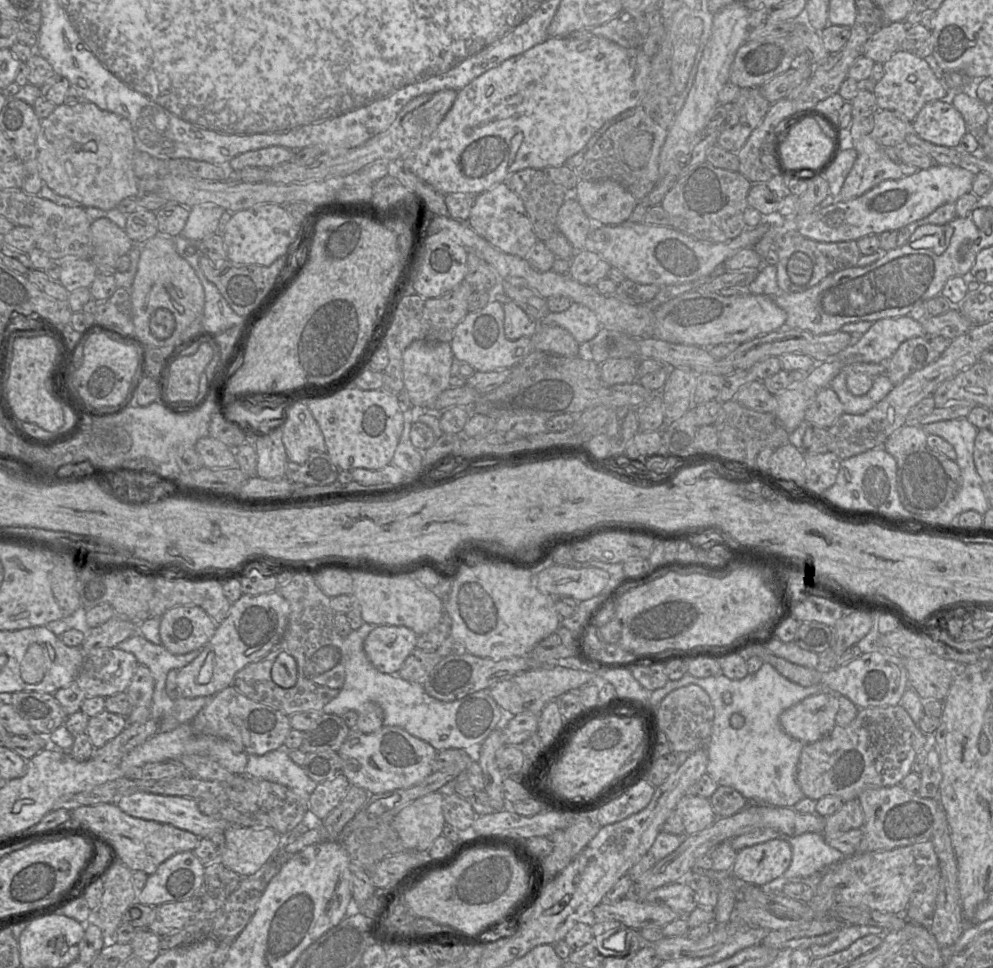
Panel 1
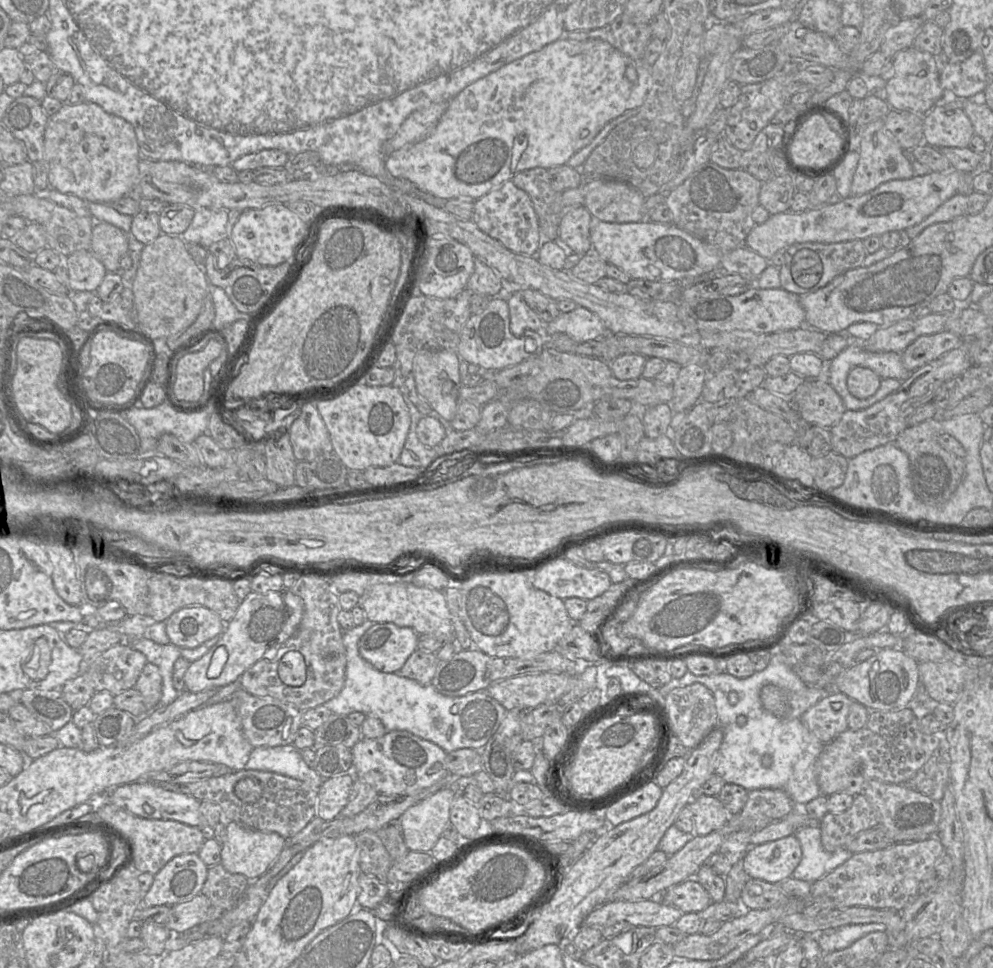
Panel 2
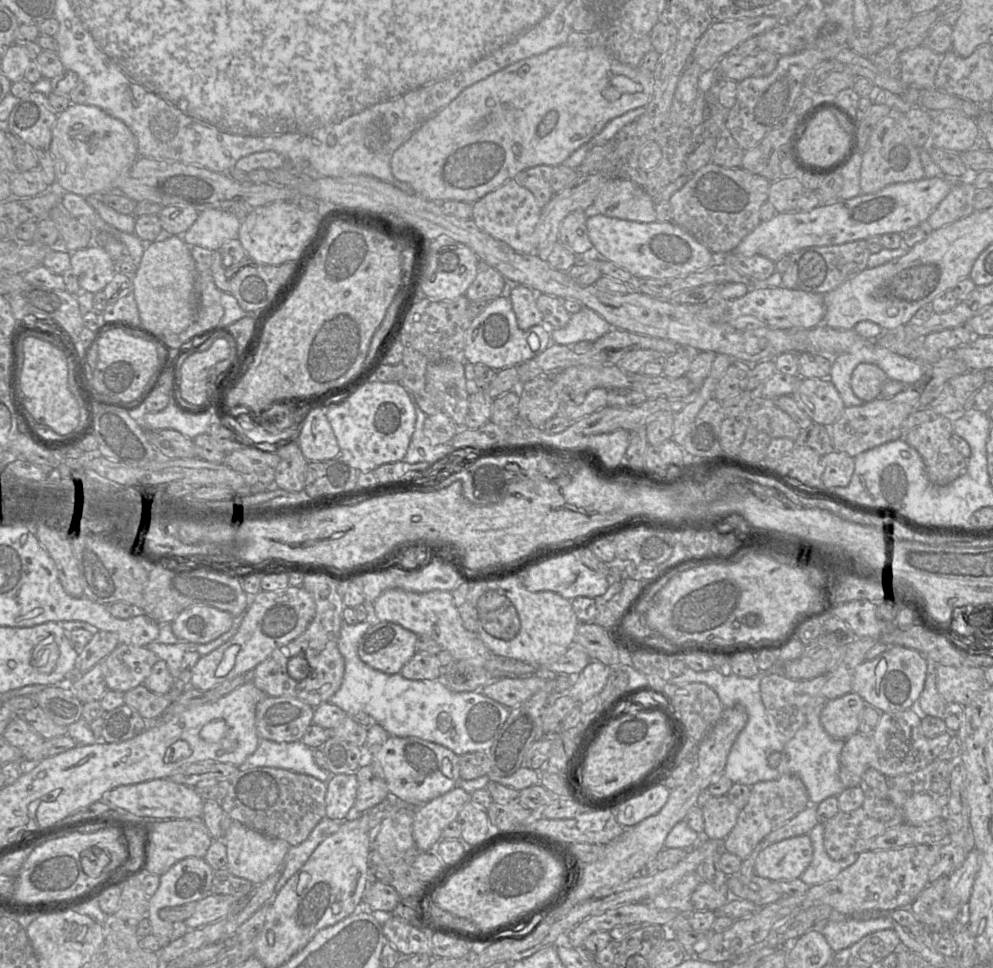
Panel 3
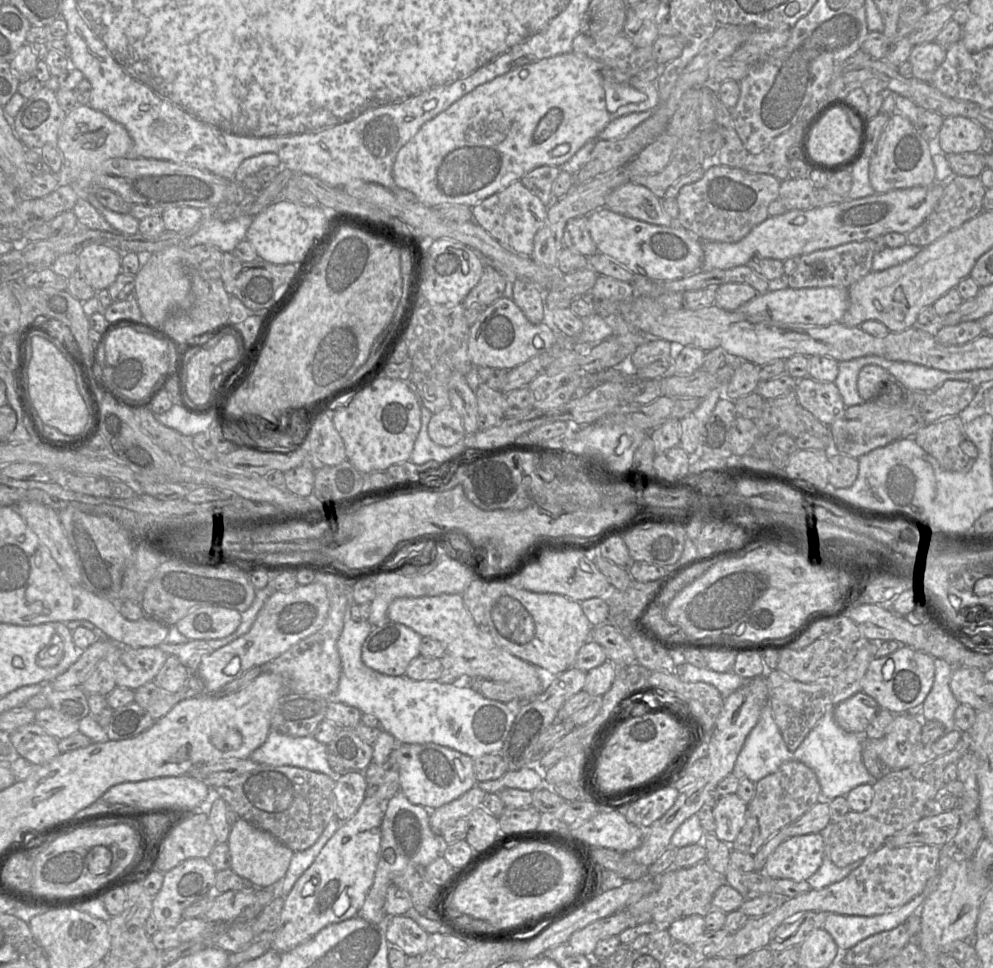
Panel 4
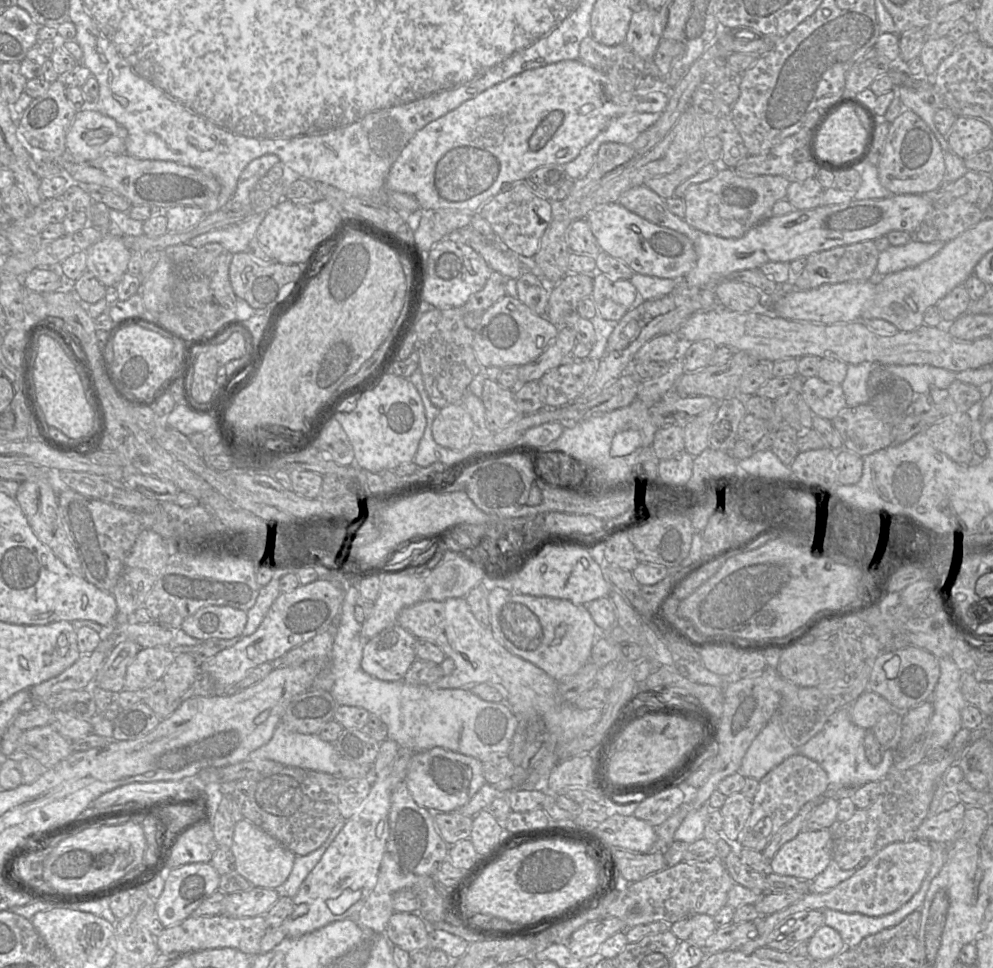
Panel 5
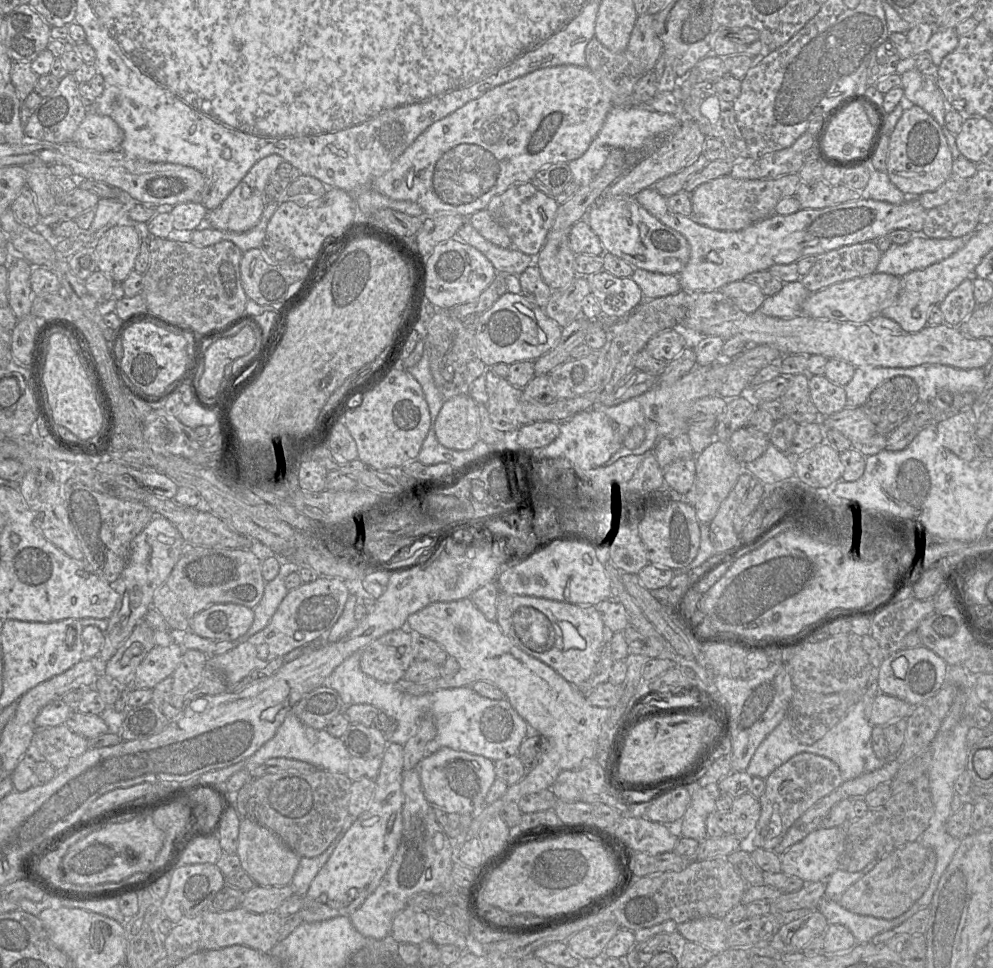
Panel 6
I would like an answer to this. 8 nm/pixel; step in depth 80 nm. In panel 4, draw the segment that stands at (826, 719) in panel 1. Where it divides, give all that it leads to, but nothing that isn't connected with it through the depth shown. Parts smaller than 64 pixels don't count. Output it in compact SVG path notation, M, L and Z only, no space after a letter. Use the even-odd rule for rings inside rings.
M863 691L857 692L834 708L834 719L843 730L863 734L880 707L878 703Z

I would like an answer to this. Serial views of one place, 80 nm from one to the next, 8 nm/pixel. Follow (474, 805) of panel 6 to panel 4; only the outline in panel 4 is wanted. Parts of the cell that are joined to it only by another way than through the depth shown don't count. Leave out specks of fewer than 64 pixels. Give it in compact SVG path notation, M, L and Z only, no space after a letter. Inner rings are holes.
M434 743L400 744L391 752L389 760L393 760L397 765L400 792L412 804L422 806L429 811L459 798L477 784L474 759Z

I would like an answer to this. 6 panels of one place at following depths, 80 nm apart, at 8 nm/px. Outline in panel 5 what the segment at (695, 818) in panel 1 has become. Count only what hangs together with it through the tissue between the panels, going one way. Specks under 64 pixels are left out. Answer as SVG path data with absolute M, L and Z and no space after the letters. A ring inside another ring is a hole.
M741 792L734 793L726 798L719 810L723 817L722 834L730 840L737 841L752 812L752 801Z

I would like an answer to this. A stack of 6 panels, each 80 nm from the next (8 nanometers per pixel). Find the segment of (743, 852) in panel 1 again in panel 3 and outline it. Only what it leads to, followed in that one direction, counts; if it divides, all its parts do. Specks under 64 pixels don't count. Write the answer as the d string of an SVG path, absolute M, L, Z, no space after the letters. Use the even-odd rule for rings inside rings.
M808 835L794 836L772 843L758 854L755 875L772 881L800 878L813 858L813 846Z

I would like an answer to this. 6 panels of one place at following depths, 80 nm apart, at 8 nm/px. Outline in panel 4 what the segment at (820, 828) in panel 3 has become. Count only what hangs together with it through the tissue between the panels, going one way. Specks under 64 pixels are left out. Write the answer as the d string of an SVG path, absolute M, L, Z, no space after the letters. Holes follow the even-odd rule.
M830 822L824 829L821 830L820 834L824 841L824 854L823 861L819 869L807 879L811 889L819 890L826 886L829 886L835 882L838 882L845 878L854 869L858 868L863 859L859 859L854 863L851 863L845 867L836 866L830 859L831 852L831 830L833 824Z

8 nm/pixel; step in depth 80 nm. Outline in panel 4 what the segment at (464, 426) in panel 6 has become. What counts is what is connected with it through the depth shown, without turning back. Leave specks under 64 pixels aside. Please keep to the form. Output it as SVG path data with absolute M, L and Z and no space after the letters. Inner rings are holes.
M452 406L432 415L427 431L431 440L441 446L452 446L466 435L462 419Z

